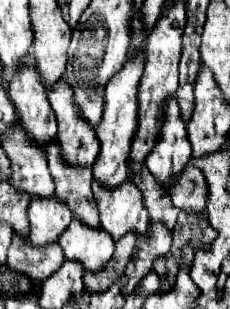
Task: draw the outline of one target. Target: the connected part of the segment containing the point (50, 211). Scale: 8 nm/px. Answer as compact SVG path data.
M33 196L29 204L29 222L31 222L29 240L33 242L33 246L57 242L59 234L69 226L71 220L73 212L55 196L49 198Z

